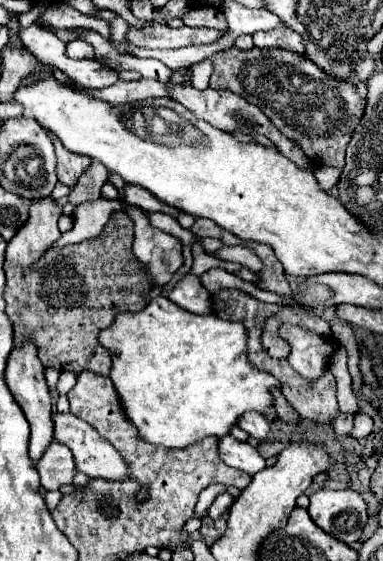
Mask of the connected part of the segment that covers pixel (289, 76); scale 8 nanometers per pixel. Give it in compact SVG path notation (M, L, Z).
M228 48L210 56L214 72L210 84L214 90L228 90L250 104L262 108L272 124L292 138L314 164L344 168L344 150L358 126L366 102L356 94L354 84L338 82L302 56L280 48Z

